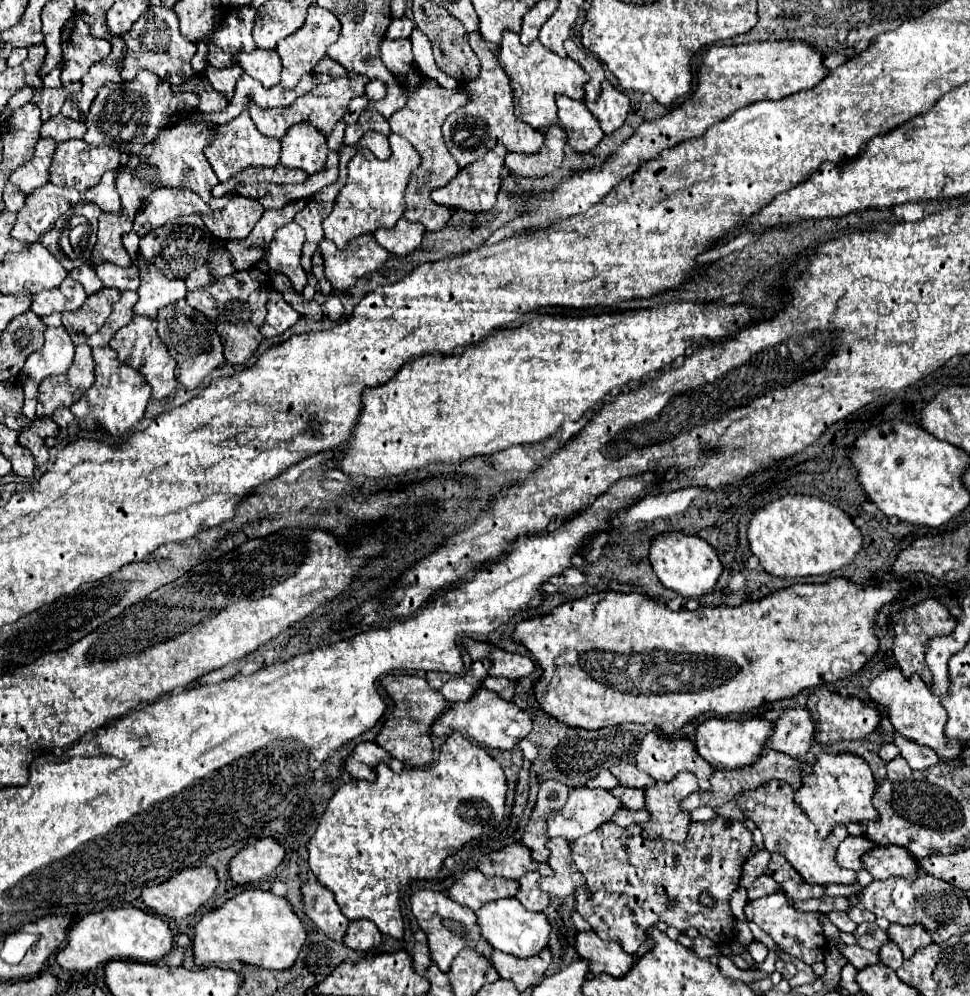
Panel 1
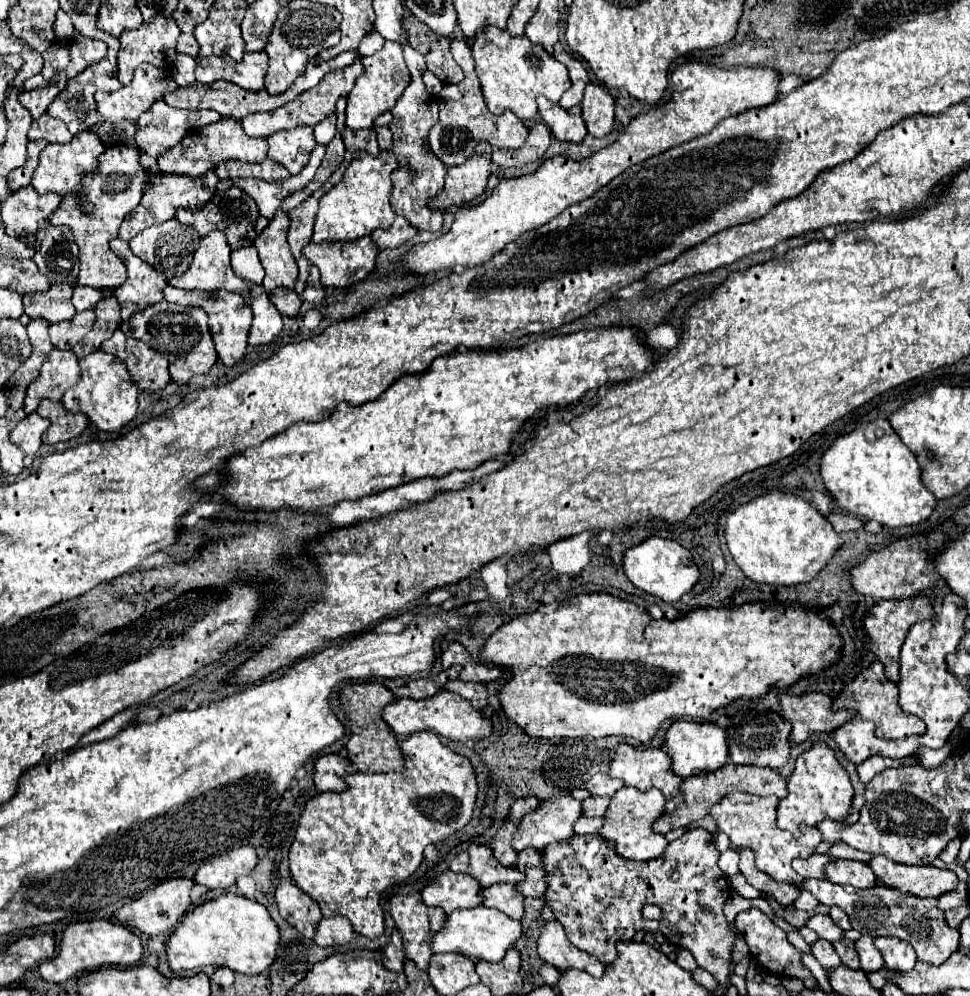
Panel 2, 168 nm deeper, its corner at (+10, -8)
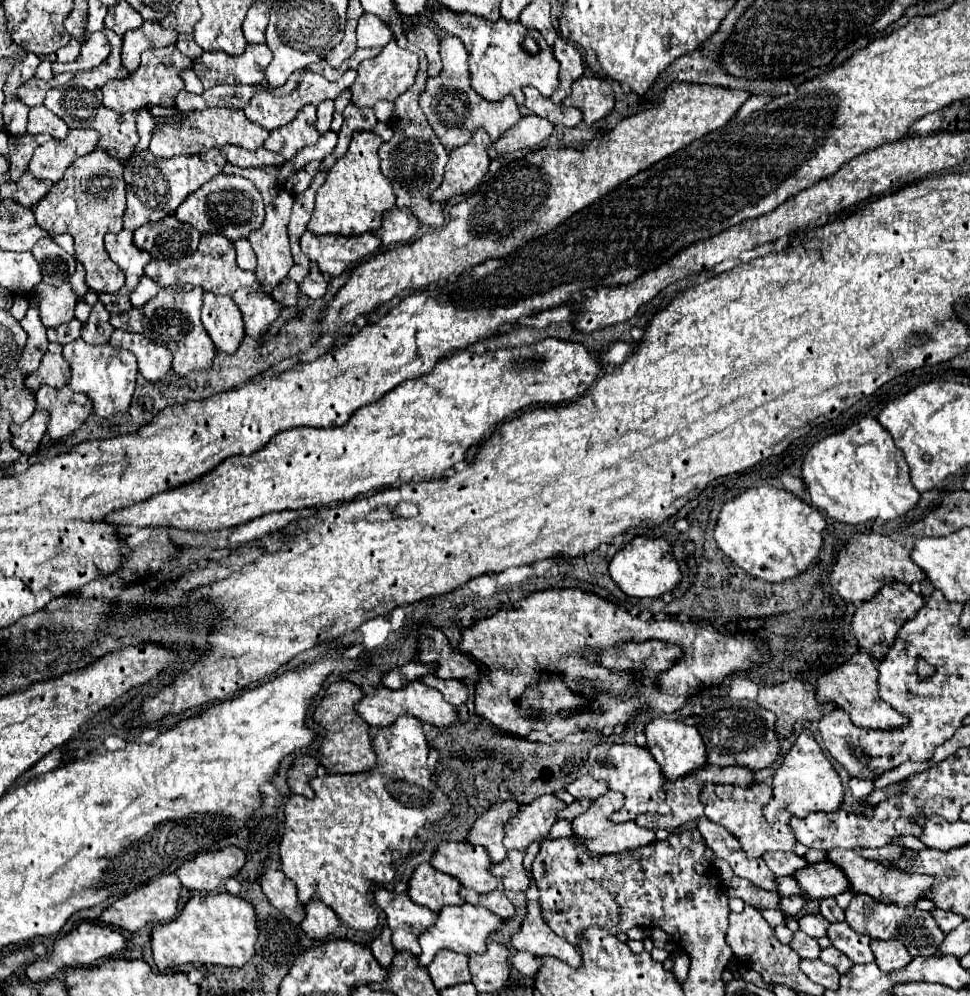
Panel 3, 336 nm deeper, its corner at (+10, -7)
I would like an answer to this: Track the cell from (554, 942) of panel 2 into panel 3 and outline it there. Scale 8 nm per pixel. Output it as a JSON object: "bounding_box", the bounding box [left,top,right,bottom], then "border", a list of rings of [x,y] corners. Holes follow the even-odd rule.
{"bounding_box":[512,901,582,967],"border":[[[528,901],[528,913],[522,921],[522,929],[518,935],[512,937],[512,945],[518,951],[528,951],[536,957],[554,955],[560,961],[568,963],[570,967],[582,965],[582,955],[574,949],[566,939],[558,937],[542,919],[542,909],[538,903]]]}

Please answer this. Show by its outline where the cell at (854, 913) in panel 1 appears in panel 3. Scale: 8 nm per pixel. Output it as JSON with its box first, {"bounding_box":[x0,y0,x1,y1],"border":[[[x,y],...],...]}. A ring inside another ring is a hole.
{"bounding_box":[820,897,844,923],"border":[[[828,897],[828,899],[822,899],[822,901],[820,901],[820,913],[822,913],[822,917],[826,917],[830,923],[834,923],[834,921],[844,921],[844,911],[836,905],[834,897]]]}

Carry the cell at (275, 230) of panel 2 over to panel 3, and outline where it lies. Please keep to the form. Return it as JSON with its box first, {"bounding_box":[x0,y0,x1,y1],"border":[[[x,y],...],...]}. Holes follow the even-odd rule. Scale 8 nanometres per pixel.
{"bounding_box":[248,191,294,293],"border":[[[282,191],[278,195],[278,199],[274,199],[274,205],[268,205],[266,207],[266,219],[262,223],[262,227],[254,233],[250,233],[248,241],[252,243],[252,249],[258,257],[258,267],[256,267],[256,277],[258,281],[262,283],[262,289],[266,293],[272,293],[272,289],[284,279],[288,277],[288,271],[290,267],[294,265],[292,261],[292,253],[290,253],[290,243],[288,243],[288,233],[286,233],[286,227],[288,227],[288,219],[290,219],[290,211],[292,211],[292,197],[290,193]]]}

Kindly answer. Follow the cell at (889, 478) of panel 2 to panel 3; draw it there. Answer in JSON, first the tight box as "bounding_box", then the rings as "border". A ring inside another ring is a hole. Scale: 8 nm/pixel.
{"bounding_box":[802,417,920,525],"border":[[[874,417],[818,441],[806,455],[802,477],[812,505],[840,523],[858,525],[872,519],[892,521],[906,515],[920,501],[910,481],[910,469],[890,433]]]}

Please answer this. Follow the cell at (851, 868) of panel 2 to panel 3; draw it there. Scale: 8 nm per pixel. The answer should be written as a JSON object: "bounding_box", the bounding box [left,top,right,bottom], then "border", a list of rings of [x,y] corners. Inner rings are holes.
{"bounding_box":[794,861,850,899],"border":[[[832,861],[812,863],[806,869],[802,869],[802,873],[796,873],[794,877],[802,885],[802,891],[808,899],[834,897],[834,895],[850,889],[848,877]]]}

